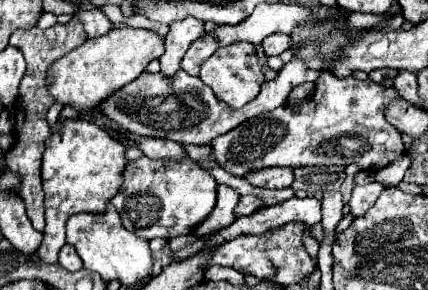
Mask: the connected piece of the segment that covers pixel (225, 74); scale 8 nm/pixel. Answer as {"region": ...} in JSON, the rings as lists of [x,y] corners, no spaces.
{"region":[[[236,42],[224,48],[218,48],[204,64],[200,70],[200,80],[212,88],[218,100],[226,102],[230,108],[242,108],[244,104],[252,102],[260,86],[266,82],[266,76],[258,64],[258,56],[254,52],[254,46],[248,42]]]}

